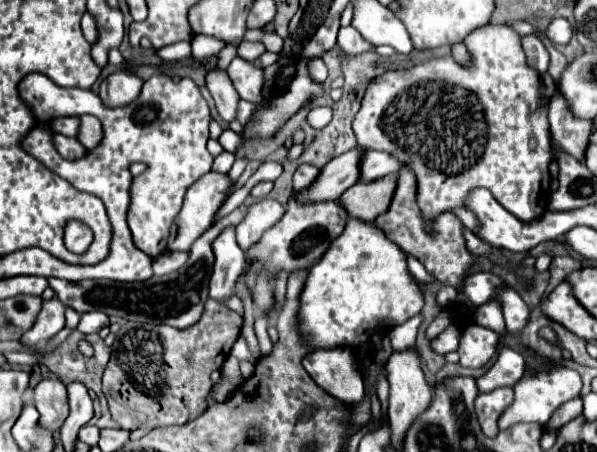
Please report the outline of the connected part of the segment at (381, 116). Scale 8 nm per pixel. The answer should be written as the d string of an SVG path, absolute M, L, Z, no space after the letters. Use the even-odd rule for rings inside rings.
M483 26L465 38L465 46L473 56L471 68L461 68L449 56L377 76L369 84L353 122L361 148L389 152L415 172L425 230L431 230L439 214L463 207L468 193L475 188L487 188L505 210L523 222L541 216L549 202L551 148L547 108L541 110L541 98L537 98L539 72L527 64L521 36L511 26ZM531 136L537 138L535 150L529 146Z

